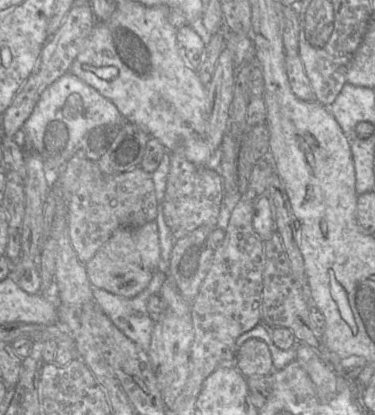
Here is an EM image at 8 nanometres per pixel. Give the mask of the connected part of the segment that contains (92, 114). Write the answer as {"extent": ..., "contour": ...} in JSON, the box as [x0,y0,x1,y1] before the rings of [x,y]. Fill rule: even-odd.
{"extent":[17,71,125,188],"contour":[[[68,71],[43,91],[17,138],[24,150],[32,150],[41,157],[46,180],[52,188],[72,155],[79,149],[87,153],[90,131],[101,126],[118,129],[125,122],[110,100]]]}

